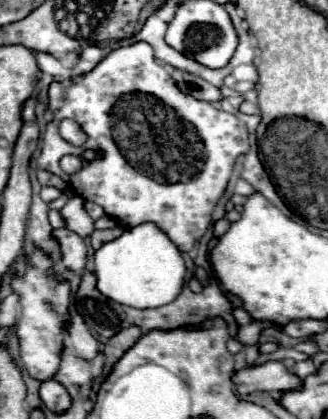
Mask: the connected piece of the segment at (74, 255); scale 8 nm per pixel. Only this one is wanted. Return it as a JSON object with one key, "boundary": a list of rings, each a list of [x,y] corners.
{"boundary":[[[59,228],[55,230],[55,236],[59,238],[61,242],[61,254],[63,254],[63,264],[69,268],[69,270],[75,270],[75,272],[81,272],[85,268],[85,260],[87,260],[87,246],[85,246],[85,240],[67,230],[67,228]]]}

